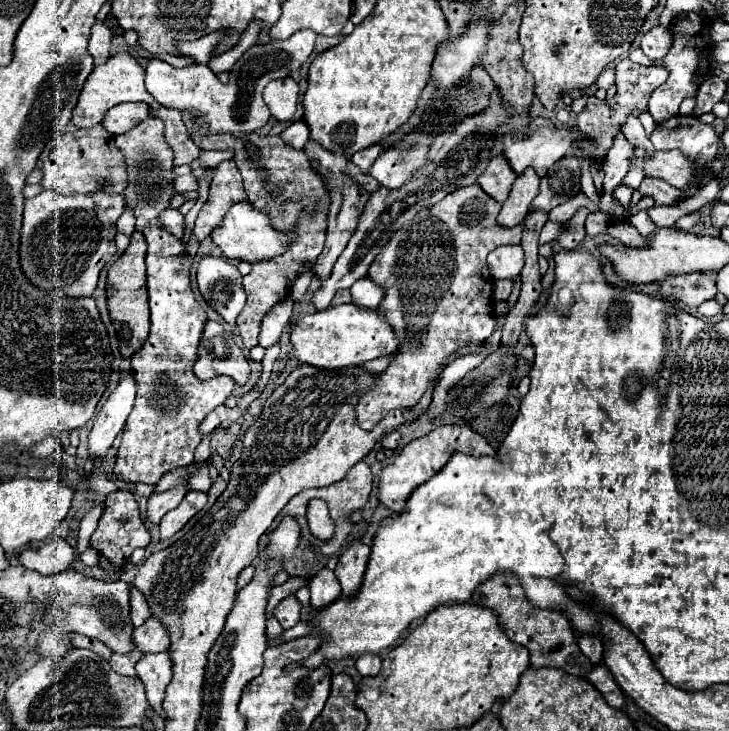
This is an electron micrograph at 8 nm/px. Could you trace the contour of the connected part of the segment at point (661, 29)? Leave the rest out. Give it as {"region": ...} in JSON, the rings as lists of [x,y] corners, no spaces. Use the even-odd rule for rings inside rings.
{"region":[[[657,26],[649,30],[643,40],[641,40],[641,50],[651,58],[651,60],[661,60],[669,52],[673,44],[673,34],[667,26]]]}

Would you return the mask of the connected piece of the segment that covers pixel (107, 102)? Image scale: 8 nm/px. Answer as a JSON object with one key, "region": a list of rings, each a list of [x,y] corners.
{"region":[[[119,52],[115,56],[111,56],[107,60],[107,64],[103,66],[95,66],[93,72],[89,74],[83,90],[81,90],[81,96],[79,96],[79,102],[77,106],[73,108],[73,118],[71,122],[77,126],[77,128],[93,128],[95,124],[99,124],[103,120],[103,114],[121,104],[121,102],[147,102],[152,109],[152,114],[155,110],[159,109],[161,105],[155,102],[153,96],[149,96],[149,92],[145,92],[145,72],[141,68],[141,64],[127,52]]]}

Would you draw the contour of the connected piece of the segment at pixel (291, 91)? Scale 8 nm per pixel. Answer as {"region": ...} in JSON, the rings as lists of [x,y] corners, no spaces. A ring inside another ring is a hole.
{"region":[[[293,78],[269,82],[263,90],[263,100],[271,110],[271,116],[279,122],[287,122],[293,118],[297,102],[299,102],[299,86]]]}

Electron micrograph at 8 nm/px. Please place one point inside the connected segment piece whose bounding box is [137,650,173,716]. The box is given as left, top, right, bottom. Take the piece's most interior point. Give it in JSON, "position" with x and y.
{"position":[155,670]}

